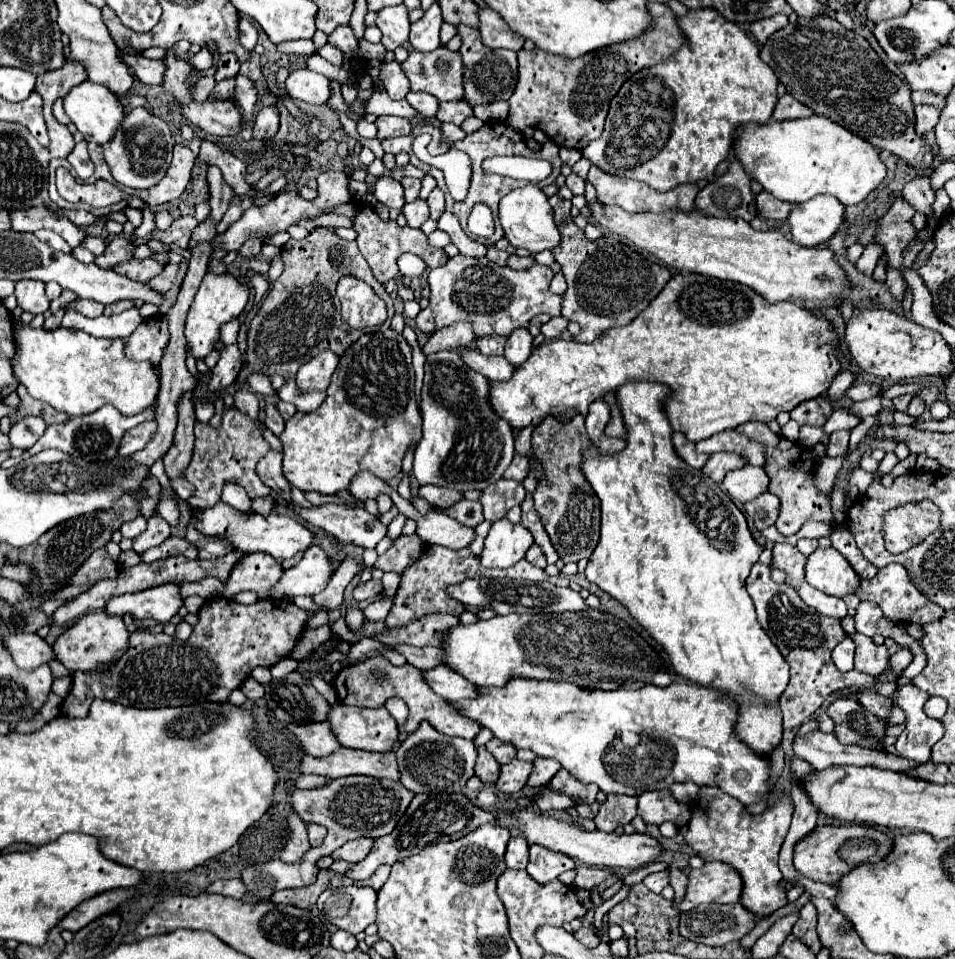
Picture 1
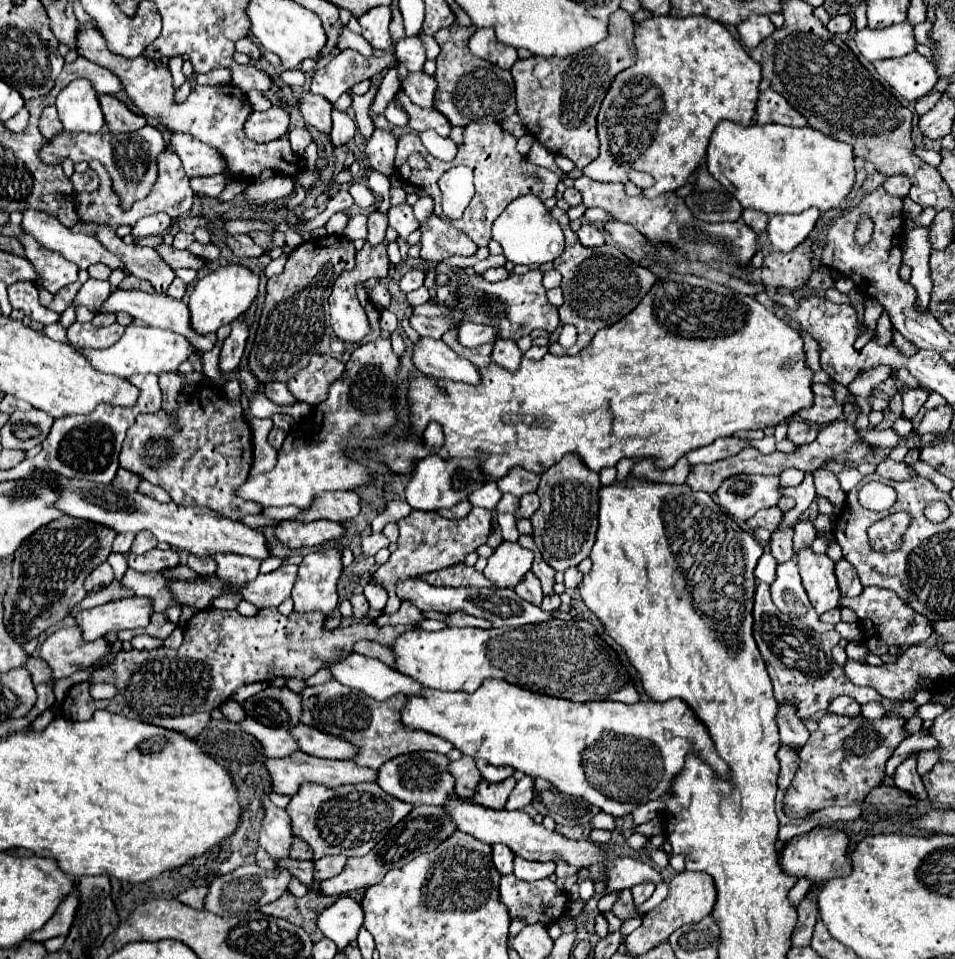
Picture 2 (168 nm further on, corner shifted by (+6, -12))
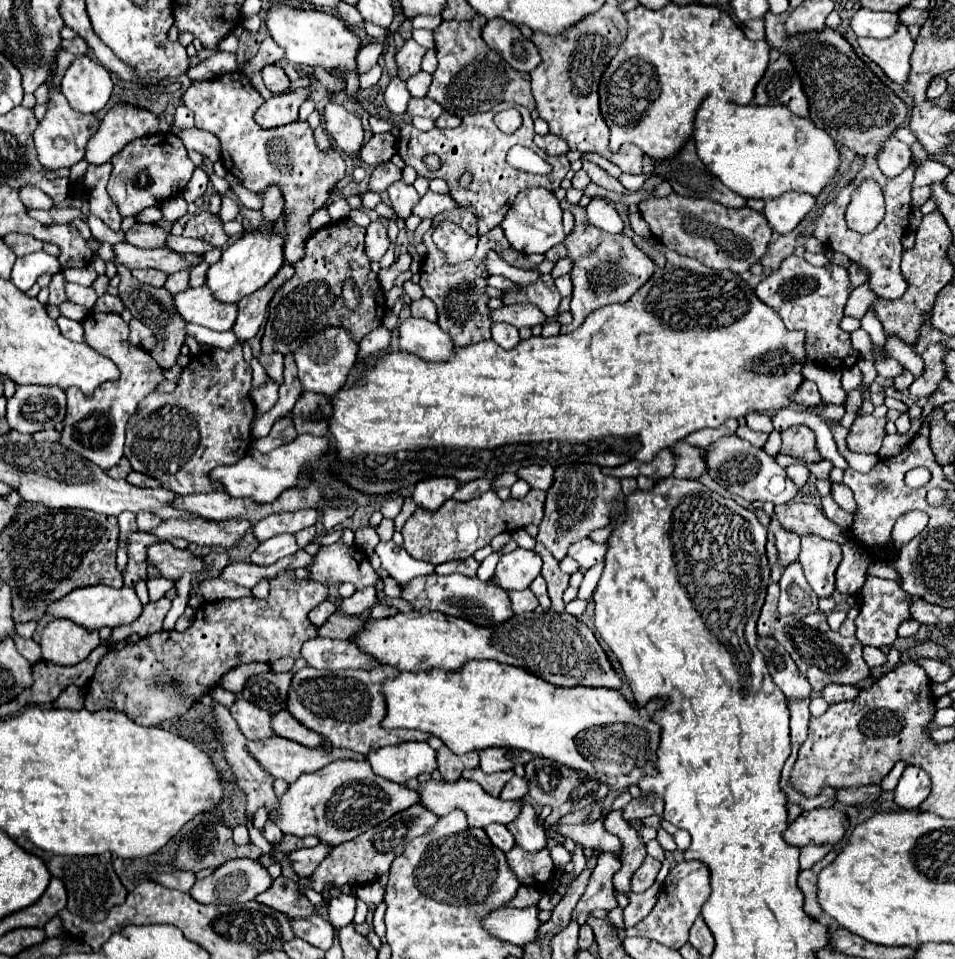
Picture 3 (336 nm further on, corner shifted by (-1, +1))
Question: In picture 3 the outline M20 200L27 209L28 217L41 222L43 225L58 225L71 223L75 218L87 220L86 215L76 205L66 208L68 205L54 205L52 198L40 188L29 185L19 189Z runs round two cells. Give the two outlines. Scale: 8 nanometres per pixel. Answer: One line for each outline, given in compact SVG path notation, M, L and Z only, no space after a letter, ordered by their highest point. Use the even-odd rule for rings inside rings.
M29 185L19 189L20 200L24 203L26 209L38 209L40 211L51 211L55 208L54 201L48 194L40 188Z
M57 205L51 211L40 211L38 209L27 209L28 217L41 222L43 225L58 225L71 223L75 218L87 220L86 215L76 205L73 208L66 208L68 205Z

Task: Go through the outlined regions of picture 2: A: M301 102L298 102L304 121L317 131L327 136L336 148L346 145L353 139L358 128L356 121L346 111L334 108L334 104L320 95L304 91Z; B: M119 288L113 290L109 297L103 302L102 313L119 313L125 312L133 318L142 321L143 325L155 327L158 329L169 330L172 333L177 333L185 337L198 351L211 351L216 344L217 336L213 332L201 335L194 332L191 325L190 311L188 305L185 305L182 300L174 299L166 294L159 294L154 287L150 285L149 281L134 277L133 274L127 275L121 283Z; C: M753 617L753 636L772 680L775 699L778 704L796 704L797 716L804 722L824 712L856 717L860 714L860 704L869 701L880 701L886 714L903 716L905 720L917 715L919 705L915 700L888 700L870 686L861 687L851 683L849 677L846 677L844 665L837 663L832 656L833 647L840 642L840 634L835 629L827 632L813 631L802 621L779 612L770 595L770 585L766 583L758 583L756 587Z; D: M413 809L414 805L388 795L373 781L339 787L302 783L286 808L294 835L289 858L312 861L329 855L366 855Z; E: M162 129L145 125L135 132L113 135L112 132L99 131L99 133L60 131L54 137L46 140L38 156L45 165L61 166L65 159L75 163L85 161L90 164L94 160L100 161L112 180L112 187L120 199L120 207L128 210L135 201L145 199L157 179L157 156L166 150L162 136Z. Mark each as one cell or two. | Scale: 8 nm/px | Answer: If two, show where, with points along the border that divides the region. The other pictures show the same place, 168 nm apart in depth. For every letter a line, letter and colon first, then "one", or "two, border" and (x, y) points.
A: two, border (333, 107), (331, 110), (331, 139)
B: two, border (118, 289), (136, 289), (149, 293), (156, 292)
C: two, border (860, 703), (850, 696), (843, 694), (837, 696), (828, 705), (827, 711)
D: two, border (294, 836), (296, 835), (306, 842), (313, 853), (313, 859)
E: one

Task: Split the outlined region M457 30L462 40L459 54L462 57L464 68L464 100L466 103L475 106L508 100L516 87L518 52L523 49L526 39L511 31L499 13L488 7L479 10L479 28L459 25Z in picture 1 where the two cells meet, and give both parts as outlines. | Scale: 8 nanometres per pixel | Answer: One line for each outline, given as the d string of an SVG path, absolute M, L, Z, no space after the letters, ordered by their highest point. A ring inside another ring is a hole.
M488 7L479 10L478 31L483 45L492 50L505 49L519 52L526 41L524 37L511 31L499 13Z
M459 25L457 30L462 40L459 54L462 57L464 68L464 100L466 103L475 106L498 100L508 100L517 83L518 52L505 49L492 50L485 47L478 28Z

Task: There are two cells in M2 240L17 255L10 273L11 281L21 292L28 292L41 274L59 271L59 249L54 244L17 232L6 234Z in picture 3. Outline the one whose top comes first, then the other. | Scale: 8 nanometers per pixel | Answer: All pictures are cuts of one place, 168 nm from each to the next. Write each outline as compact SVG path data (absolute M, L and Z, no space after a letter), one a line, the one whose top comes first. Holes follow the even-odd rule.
M11 232L6 234L2 240L6 243L6 246L9 246L13 250L17 257L27 256L38 251L43 251L56 257L59 254L59 249L54 244L41 242L41 240L37 240L37 238L33 238L33 236L29 236L28 234Z
M38 251L27 256L17 257L14 263L14 269L10 271L11 281L14 286L21 292L28 292L34 284L39 280L39 276L45 273L57 273L59 271L59 263L56 256L51 256L43 251Z

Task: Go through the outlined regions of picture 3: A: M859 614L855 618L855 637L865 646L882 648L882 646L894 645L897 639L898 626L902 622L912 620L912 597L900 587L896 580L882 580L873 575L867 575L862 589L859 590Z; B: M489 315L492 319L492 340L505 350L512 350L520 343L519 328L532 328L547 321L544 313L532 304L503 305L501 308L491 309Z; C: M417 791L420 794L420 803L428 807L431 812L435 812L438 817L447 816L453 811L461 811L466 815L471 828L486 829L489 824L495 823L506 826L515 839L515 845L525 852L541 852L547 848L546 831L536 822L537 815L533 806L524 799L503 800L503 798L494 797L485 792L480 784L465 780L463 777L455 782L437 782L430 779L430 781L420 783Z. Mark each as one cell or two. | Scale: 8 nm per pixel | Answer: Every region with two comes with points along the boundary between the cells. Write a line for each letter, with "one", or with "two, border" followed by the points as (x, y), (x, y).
A: one
B: two, border (492, 323), (505, 322), (518, 328)
C: two, border (521, 800), (522, 809), (518, 817), (506, 826)

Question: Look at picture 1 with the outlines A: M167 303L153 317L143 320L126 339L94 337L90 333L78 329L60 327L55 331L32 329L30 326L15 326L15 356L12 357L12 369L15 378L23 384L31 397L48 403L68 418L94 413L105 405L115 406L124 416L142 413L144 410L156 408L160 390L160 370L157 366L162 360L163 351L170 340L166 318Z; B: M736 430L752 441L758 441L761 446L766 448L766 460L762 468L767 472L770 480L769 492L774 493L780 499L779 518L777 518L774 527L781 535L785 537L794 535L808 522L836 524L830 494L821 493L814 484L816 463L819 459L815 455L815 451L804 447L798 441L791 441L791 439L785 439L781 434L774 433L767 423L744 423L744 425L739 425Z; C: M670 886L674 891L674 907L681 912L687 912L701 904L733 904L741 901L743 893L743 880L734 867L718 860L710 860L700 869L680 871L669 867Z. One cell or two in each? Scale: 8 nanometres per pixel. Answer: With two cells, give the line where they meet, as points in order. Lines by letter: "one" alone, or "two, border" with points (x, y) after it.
A: two, border (125, 339), (125, 352), (131, 359), (150, 361), (156, 367)
B: one
C: two, border (687, 871), (685, 895), (681, 901), (675, 903)

